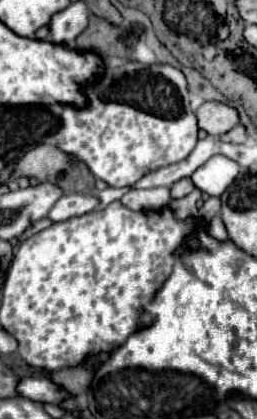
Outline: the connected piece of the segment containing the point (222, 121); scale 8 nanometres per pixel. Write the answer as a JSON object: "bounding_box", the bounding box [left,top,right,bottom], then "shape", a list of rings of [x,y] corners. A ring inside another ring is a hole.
{"bounding_box":[197,101,239,137],"shape":[[[209,101],[197,109],[197,121],[199,121],[199,129],[219,137],[239,123],[239,115],[233,107],[225,103]]]}

